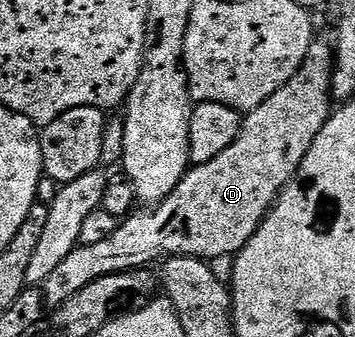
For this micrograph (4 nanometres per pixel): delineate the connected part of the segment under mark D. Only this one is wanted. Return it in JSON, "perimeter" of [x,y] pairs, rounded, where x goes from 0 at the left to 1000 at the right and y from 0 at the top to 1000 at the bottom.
{"perimeter":[[[907,110],[879,116],[870,157],[834,223],[682,356],[673,404],[656,418],[656,430],[645,430],[645,442],[611,454],[600,478],[541,493],[462,602],[445,605],[434,620],[403,620],[394,638],[369,638],[358,653],[349,647],[335,677],[307,703],[296,703],[296,715],[273,715],[273,727],[211,733],[206,751],[194,751],[194,763],[183,763],[183,774],[172,774],[172,786],[161,786],[149,810],[138,810],[138,822],[115,843],[130,908],[163,917],[183,893],[194,893],[194,881],[239,858],[239,846],[299,816],[411,795],[434,769],[538,760],[592,774],[628,754],[659,760],[670,751],[715,703],[732,662],[752,647],[755,623],[786,570],[828,531],[893,395],[904,395],[904,383],[932,350],[932,231],[941,217],[944,145],[935,119]]]}

